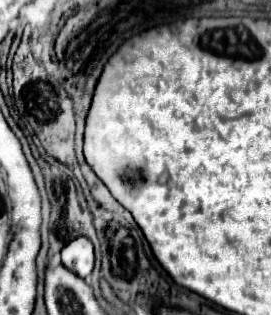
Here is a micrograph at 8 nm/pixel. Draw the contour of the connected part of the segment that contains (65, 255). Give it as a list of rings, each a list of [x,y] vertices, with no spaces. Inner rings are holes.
[[[75,238],[61,250],[61,262],[67,270],[81,278],[89,278],[93,272],[93,244],[87,238]]]

